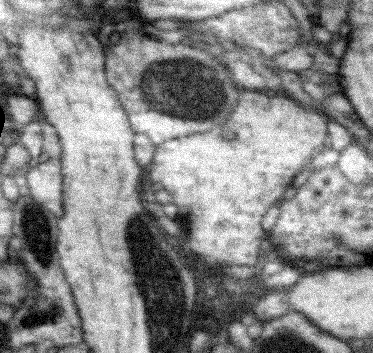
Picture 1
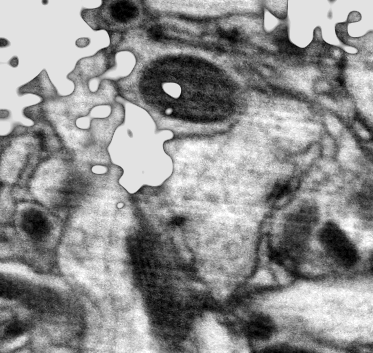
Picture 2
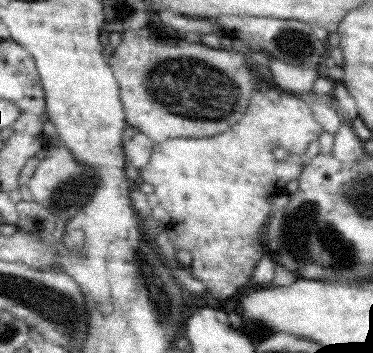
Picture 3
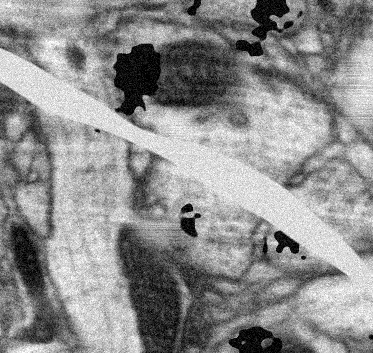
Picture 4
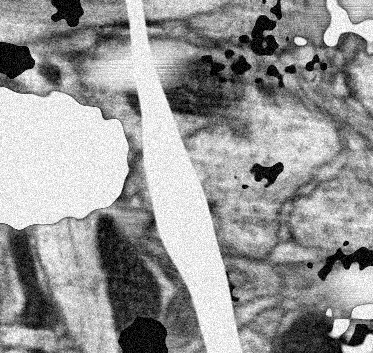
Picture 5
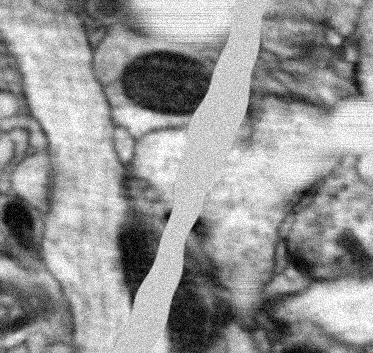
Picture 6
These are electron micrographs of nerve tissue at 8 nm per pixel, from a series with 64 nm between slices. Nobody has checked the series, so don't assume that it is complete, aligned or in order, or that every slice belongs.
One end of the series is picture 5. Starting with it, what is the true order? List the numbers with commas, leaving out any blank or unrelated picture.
5, 4, 1, 6, 2, 3

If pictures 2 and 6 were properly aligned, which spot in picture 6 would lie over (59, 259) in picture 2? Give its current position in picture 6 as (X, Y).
(46, 255)

